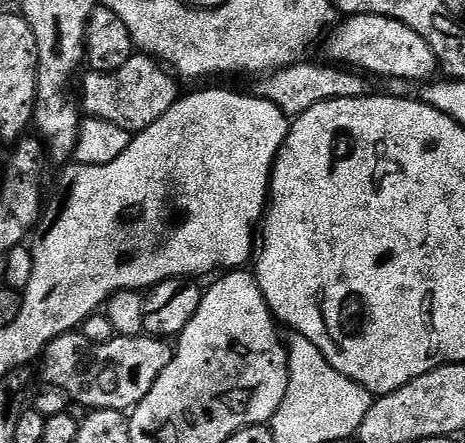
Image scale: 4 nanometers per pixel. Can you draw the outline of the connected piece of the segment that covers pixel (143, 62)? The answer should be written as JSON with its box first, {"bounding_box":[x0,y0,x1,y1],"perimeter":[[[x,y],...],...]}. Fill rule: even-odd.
{"bounding_box":[80,52,180,135],"perimeter":[[[135,52],[128,63],[116,71],[90,71],[87,74],[86,78],[81,78],[82,85],[80,81],[80,108],[83,114],[95,121],[116,123],[116,127],[125,129],[131,135],[142,133],[152,123],[156,123],[156,119],[163,117],[180,96],[179,78],[162,62],[140,52]]]}

